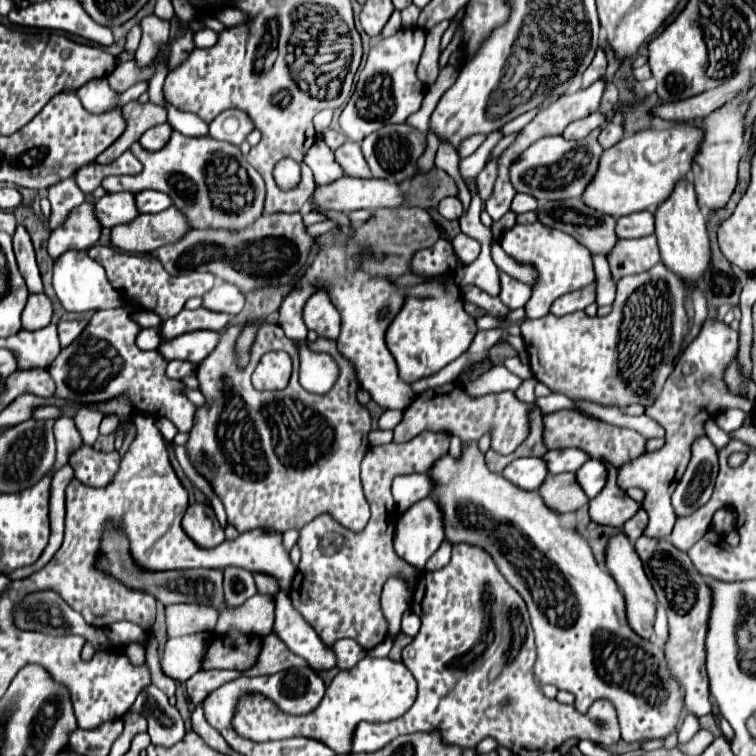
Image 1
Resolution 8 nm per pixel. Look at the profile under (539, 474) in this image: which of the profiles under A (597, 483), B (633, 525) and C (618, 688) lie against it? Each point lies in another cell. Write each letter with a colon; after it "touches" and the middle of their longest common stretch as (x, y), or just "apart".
A: apart
B: apart
C: touches (514, 484)

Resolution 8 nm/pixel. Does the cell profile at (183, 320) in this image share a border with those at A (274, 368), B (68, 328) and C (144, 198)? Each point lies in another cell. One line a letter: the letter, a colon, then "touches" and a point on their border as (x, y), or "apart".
A: apart
B: apart
C: apart

